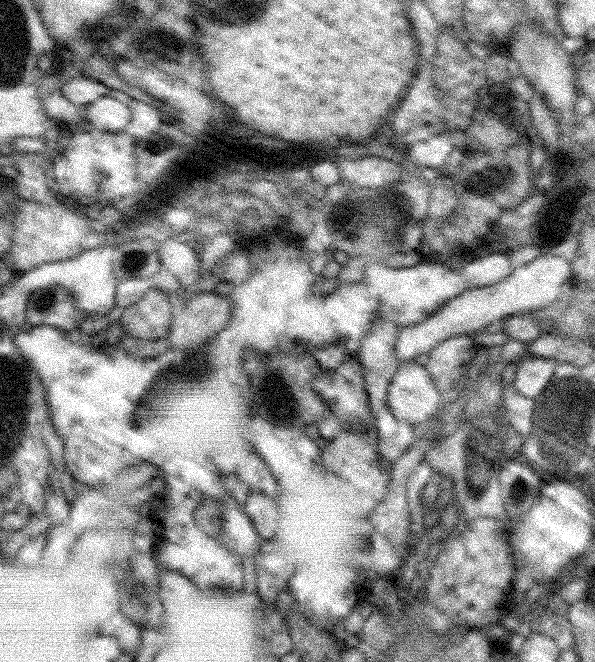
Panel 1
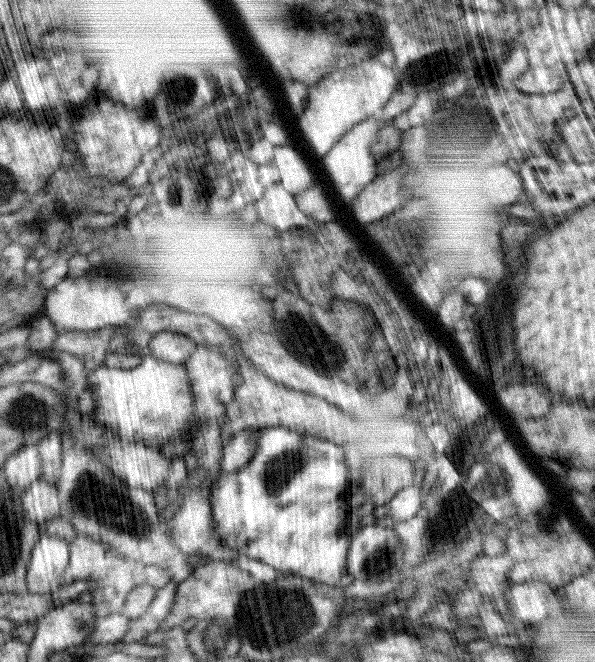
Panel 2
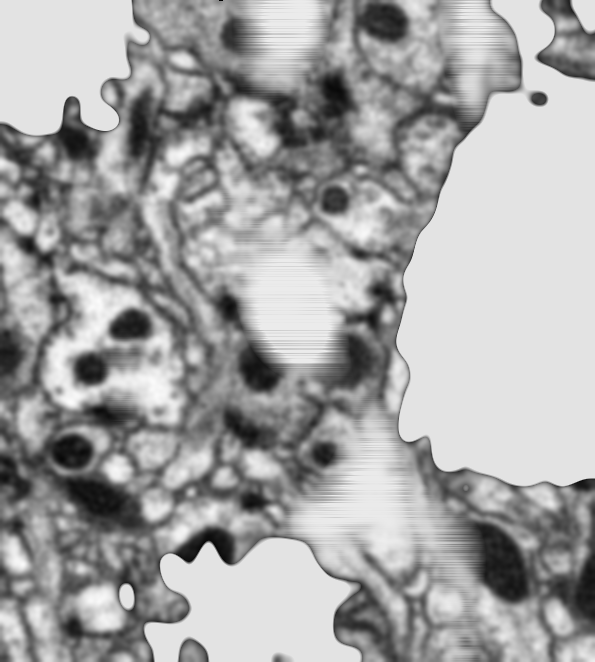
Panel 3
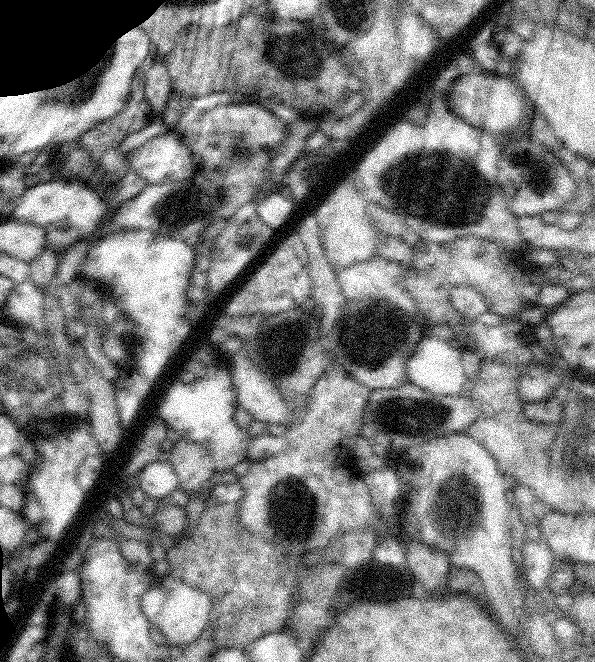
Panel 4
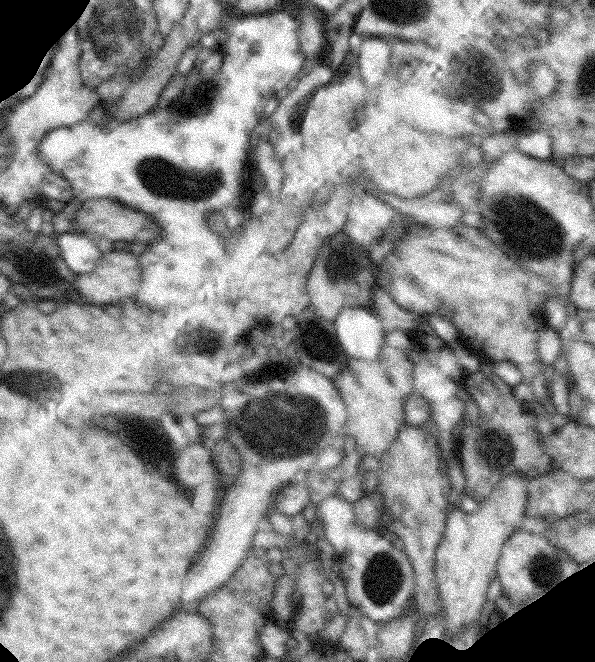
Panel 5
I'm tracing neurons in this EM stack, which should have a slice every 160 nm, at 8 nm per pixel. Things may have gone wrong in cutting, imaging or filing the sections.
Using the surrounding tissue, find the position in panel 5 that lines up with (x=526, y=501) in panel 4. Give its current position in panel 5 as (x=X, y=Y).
(x=342, y=466)

